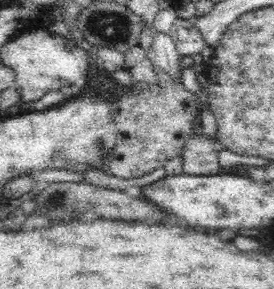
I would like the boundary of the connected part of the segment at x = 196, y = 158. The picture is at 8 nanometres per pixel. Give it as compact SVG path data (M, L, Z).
M193 135L185 142L181 153L183 173L187 175L217 175L221 171L217 143L208 136Z

